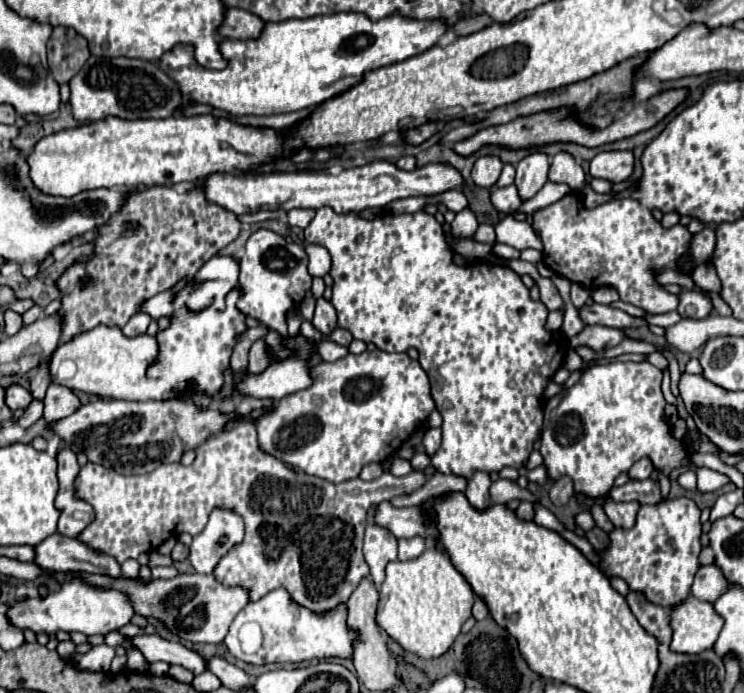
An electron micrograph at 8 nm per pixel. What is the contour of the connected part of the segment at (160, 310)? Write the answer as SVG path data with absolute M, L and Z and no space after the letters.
M167 290L167 292L161 292L161 294L153 296L151 300L147 300L143 304L143 310L155 320L169 318L169 314L173 314L173 294L177 294L177 292Z

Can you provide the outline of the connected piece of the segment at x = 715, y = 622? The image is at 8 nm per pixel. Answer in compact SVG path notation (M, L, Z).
M689 596L673 610L671 650L679 654L701 654L711 650L723 624L711 602Z

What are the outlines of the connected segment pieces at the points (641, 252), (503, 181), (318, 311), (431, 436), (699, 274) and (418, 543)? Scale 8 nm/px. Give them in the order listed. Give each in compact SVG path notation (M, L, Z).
M569 192L561 200L535 210L533 212L531 228L543 242L543 264L551 268L557 276L567 278L569 282L585 286L589 292L611 286L619 292L623 302L635 304L651 314L663 314L677 308L677 296L665 292L665 288L657 282L657 270L669 268L675 272L681 272L689 264L689 246L693 240L693 234L683 224L675 224L673 228L663 228L661 222L653 218L653 214L641 206L635 198L621 198L611 200L605 204L599 204L595 208L585 208L583 204L583 192Z
M505 164L503 166L503 172L501 172L501 176L499 176L499 180L497 180L497 188L503 188L503 186L509 186L509 184L513 184L513 180L515 180L515 166L513 164Z
M325 298L317 300L317 308L315 308L315 316L311 320L311 324L321 332L321 334L331 334L337 326L337 316L335 316L335 308L331 302L327 302Z
M429 428L423 438L423 446L425 446L427 454L433 456L437 452L437 448L441 446L441 428Z
M705 262L705 264L699 264L695 270L693 270L693 280L697 282L697 286L701 286L703 290L711 290L711 292L719 292L719 280L717 280L717 272L713 270L713 264L711 262Z
M421 536L399 540L399 560L417 558L423 550L425 550L425 538L421 538Z

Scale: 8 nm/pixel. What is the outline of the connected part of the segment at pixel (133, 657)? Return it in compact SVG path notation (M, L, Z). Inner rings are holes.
M127 650L127 666L133 672L141 672L141 674L149 672L149 662L139 650Z

